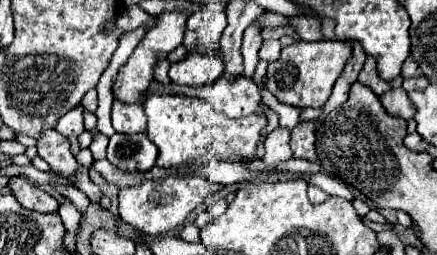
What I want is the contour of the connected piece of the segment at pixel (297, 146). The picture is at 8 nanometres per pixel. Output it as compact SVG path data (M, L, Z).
M300 122L292 130L290 148L292 148L294 158L316 160L316 150L314 150L314 122Z

